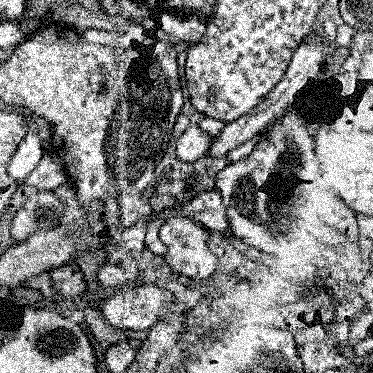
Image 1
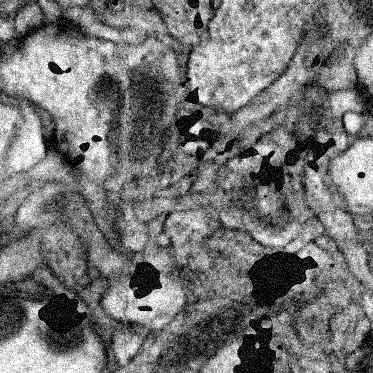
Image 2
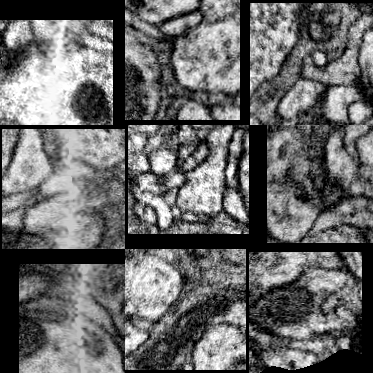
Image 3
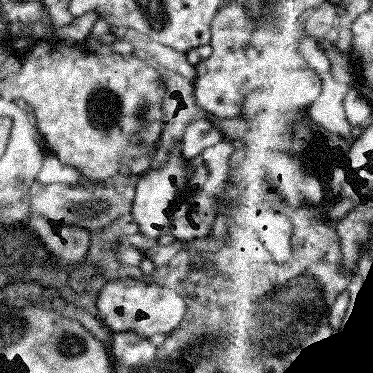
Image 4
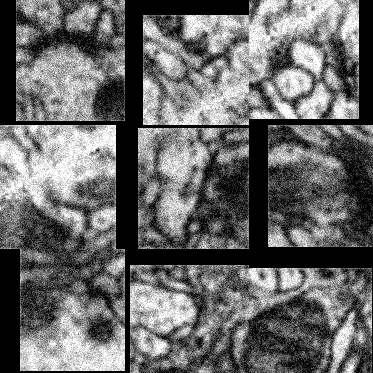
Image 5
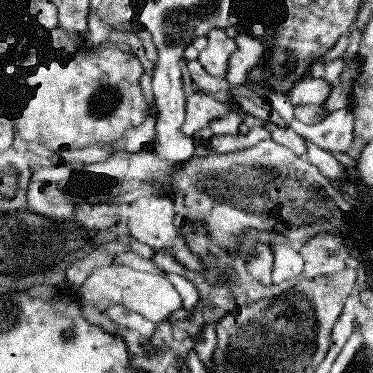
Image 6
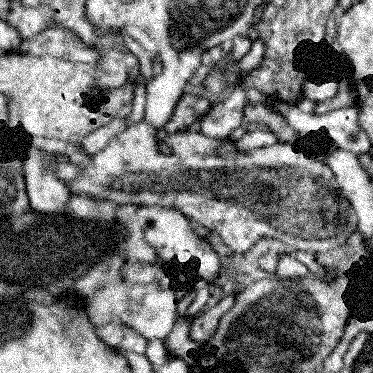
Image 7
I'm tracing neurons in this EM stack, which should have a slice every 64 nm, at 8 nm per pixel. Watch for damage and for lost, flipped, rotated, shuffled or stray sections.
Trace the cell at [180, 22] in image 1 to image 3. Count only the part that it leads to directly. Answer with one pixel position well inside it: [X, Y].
[183, 22]

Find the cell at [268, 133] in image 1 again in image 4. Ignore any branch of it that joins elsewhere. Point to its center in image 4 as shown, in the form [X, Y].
[275, 226]

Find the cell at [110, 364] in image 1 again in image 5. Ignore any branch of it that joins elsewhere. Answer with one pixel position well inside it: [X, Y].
[155, 348]

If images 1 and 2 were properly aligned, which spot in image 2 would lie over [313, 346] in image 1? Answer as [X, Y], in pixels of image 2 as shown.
[310, 352]

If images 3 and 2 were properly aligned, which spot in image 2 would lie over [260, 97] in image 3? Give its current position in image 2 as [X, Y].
[254, 104]

